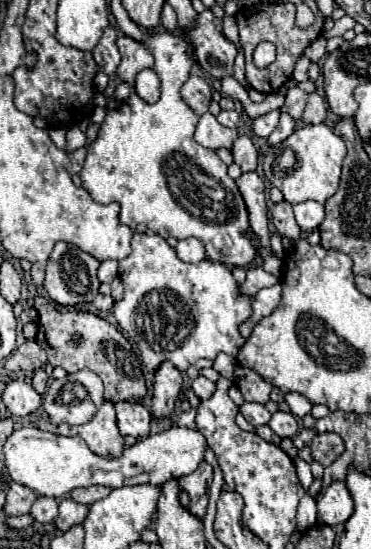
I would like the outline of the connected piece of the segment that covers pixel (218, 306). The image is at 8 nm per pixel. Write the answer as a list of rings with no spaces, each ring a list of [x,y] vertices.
[[[134,234],[132,238],[132,254],[120,264],[120,280],[124,284],[124,294],[118,302],[114,302],[114,318],[122,330],[126,330],[136,346],[142,352],[142,362],[148,366],[150,372],[156,372],[162,362],[172,362],[176,370],[184,372],[188,366],[196,364],[200,358],[214,360],[218,352],[224,352],[228,356],[236,356],[238,350],[244,346],[244,338],[238,330],[238,326],[250,316],[250,298],[272,284],[278,284],[278,276],[266,272],[262,266],[254,266],[246,270],[246,282],[242,286],[242,296],[238,296],[238,284],[232,278],[232,270],[226,264],[214,262],[214,260],[202,260],[198,264],[186,264],[182,262],[174,248],[168,246],[168,242],[154,234]]]

